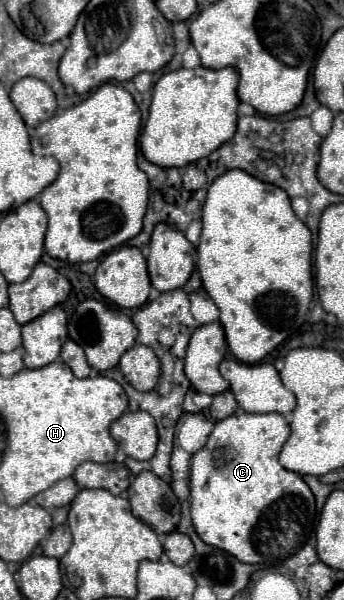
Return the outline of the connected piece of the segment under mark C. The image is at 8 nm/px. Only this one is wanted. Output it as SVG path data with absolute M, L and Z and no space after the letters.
M235 412L231 414L229 418L225 420L219 420L215 424L215 430L211 432L209 436L209 442L197 452L193 454L191 458L191 476L189 476L189 488L191 488L191 520L193 520L193 526L195 526L195 532L199 534L199 538L205 542L205 544L211 544L211 546L217 546L229 554L233 554L237 560L241 562L247 562L247 564L283 564L289 556L293 556L309 538L311 534L315 532L313 528L317 526L317 510L315 510L315 498L313 498L313 492L309 490L309 486L303 482L303 478L297 474L297 472L291 472L291 470L285 470L281 464L279 464L279 452L283 448L283 444L287 442L289 438L289 424L285 420L283 414L249 414L249 412Z

